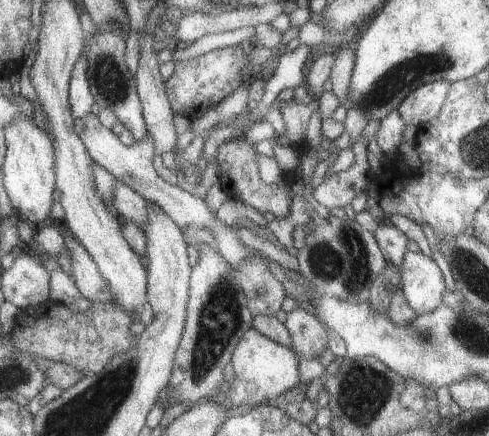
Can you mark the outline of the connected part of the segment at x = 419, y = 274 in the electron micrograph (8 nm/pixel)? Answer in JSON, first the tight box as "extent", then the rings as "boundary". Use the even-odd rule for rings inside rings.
{"extent":[398,250,444,316],"boundary":[[[407,250],[398,268],[400,292],[415,316],[428,314],[441,304],[444,279],[432,258]]]}

